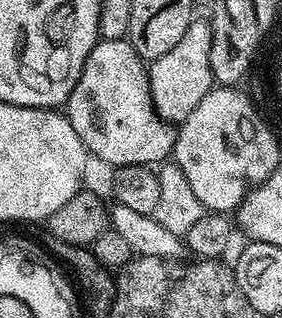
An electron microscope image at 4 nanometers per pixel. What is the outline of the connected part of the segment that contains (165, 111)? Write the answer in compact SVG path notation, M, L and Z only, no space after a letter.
M194 19L183 34L183 39L167 51L167 55L159 55L148 66L149 94L153 96L153 108L157 116L166 123L181 123L187 118L203 97L214 88L215 80L211 67L211 47L213 29L208 20Z

